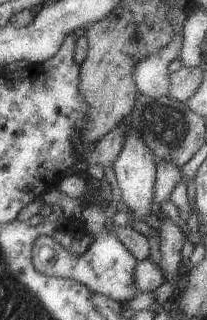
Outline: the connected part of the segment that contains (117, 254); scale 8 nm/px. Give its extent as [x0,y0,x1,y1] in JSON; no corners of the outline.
[31,222,137,304]

